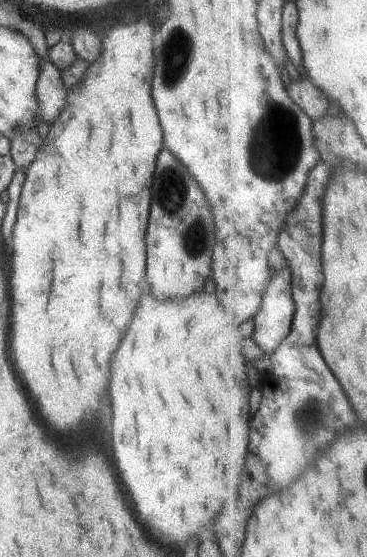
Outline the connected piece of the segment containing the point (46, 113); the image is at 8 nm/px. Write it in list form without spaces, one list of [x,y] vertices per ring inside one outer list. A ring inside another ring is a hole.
[[[40,58],[40,77],[36,83],[36,99],[40,105],[40,120],[52,125],[64,109],[66,89],[62,85],[61,71],[52,63]]]

